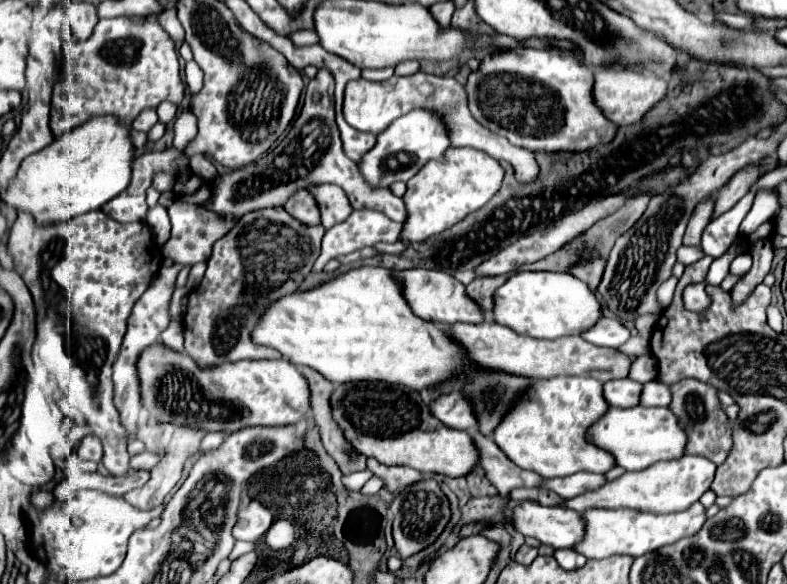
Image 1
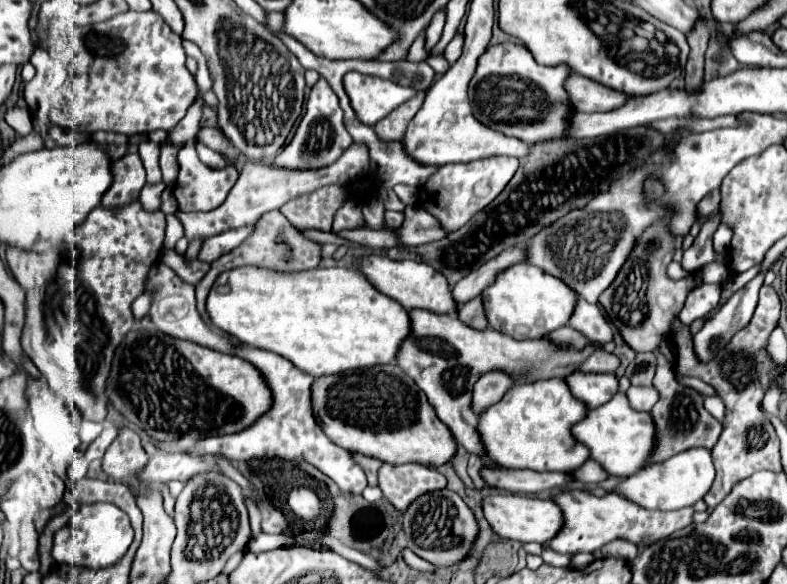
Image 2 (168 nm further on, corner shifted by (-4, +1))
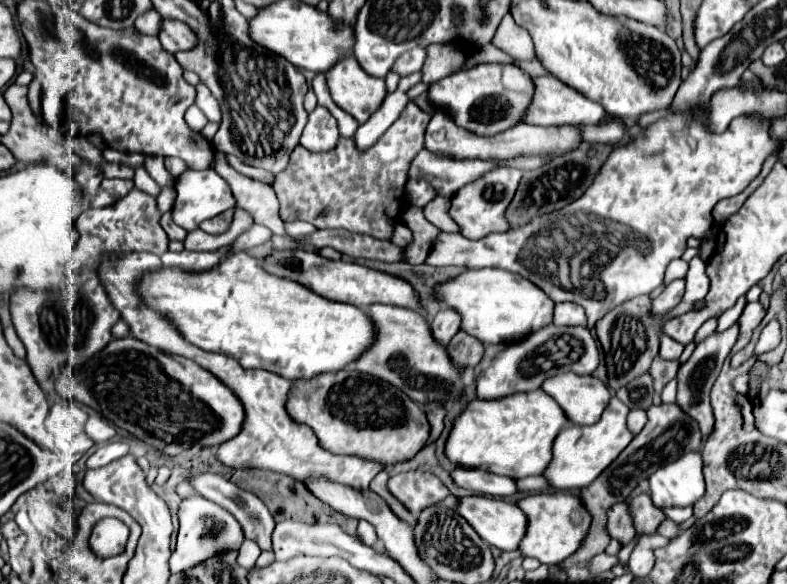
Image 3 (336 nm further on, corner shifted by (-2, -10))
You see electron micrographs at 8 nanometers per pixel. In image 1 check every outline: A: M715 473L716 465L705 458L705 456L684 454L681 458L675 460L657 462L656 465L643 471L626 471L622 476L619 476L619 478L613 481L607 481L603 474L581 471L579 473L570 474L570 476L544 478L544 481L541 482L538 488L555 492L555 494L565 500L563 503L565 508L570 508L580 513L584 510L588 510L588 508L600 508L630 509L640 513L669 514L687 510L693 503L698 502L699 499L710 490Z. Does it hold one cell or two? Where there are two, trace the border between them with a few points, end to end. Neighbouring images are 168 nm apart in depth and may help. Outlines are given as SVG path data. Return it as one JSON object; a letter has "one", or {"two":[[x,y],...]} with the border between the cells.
{"A":{"two":[[607,481],[595,489],[590,489],[585,493],[564,499]]}}

